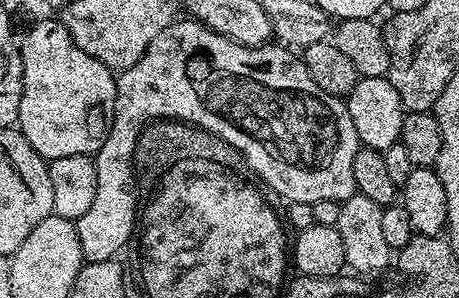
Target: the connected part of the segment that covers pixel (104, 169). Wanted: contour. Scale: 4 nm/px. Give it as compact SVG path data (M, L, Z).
M178 19L166 27L166 31L161 31L150 47L146 47L138 63L119 70L116 77L112 126L102 147L98 147L94 154L94 169L98 174L94 203L86 215L74 222L85 262L102 263L119 258L124 244L131 237L133 240L138 229L136 144L149 121L163 120L187 121L233 145L269 190L277 198L284 197L285 202L297 201L312 206L322 199L342 202L357 193L354 155L358 155L362 146L358 131L354 131L354 123L350 120L348 106L341 98L326 95L326 91L310 79L310 71L306 71L303 60L291 48L280 43L234 43L210 31L200 21Z

